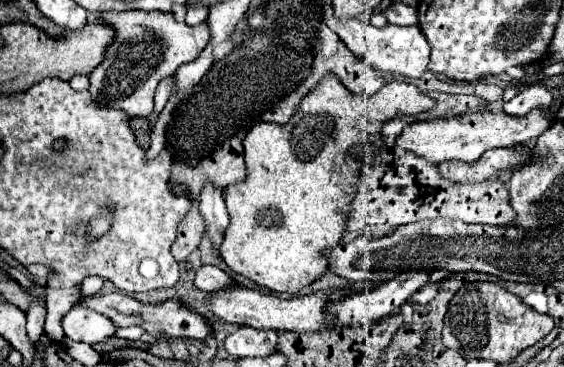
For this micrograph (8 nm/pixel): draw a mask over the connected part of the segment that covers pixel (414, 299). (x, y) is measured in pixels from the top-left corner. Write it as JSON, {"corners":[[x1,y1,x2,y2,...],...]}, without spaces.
{"corners":[[429,282,427,286,423,286,419,292,415,292,411,298,409,298,409,304,429,304,435,300,439,292,439,284,437,282]]}

